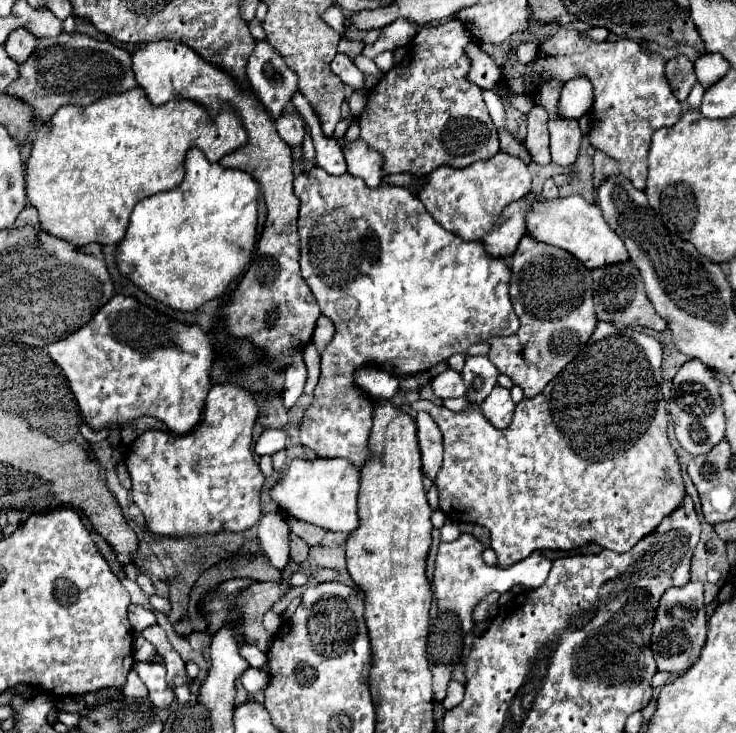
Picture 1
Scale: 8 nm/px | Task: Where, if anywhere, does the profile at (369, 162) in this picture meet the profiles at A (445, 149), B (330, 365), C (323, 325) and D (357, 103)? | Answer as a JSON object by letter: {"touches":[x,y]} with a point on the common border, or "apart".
{"A":{"touches":[378,151]},"B":{"touches":[363,181]},"C":"apart","D":"apart"}

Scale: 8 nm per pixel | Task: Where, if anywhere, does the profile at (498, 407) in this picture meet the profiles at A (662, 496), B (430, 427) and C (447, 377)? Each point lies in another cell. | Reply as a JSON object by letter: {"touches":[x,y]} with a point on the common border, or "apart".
{"A":{"touches":[490,421]},"B":"apart","C":"apart"}

